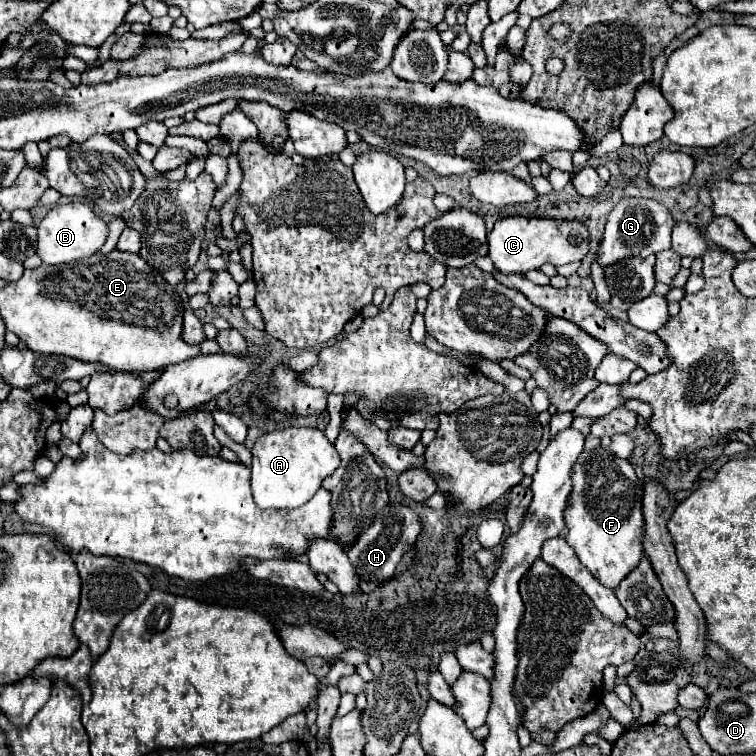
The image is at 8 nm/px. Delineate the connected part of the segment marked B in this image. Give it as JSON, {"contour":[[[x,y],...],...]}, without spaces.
{"contour":[[[65,203],[49,209],[49,213],[39,223],[37,235],[37,255],[41,257],[43,265],[61,265],[69,261],[77,261],[83,257],[91,257],[97,253],[105,239],[107,239],[107,225],[105,221],[95,215],[95,211],[85,203]]]}

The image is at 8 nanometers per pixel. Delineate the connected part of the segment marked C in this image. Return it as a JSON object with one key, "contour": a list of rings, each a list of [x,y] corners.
{"contour":[[[503,217],[489,233],[489,257],[503,275],[527,273],[543,263],[555,267],[581,261],[589,251],[589,233],[579,221],[555,221],[535,217]]]}

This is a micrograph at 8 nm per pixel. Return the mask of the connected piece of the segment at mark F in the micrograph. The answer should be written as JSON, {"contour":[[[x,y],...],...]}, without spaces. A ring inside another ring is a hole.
{"contour":[[[603,447],[591,451],[591,455],[581,455],[573,465],[571,477],[573,491],[565,509],[565,539],[581,563],[603,585],[615,589],[643,557],[643,481],[635,475],[629,459],[619,459]]]}

